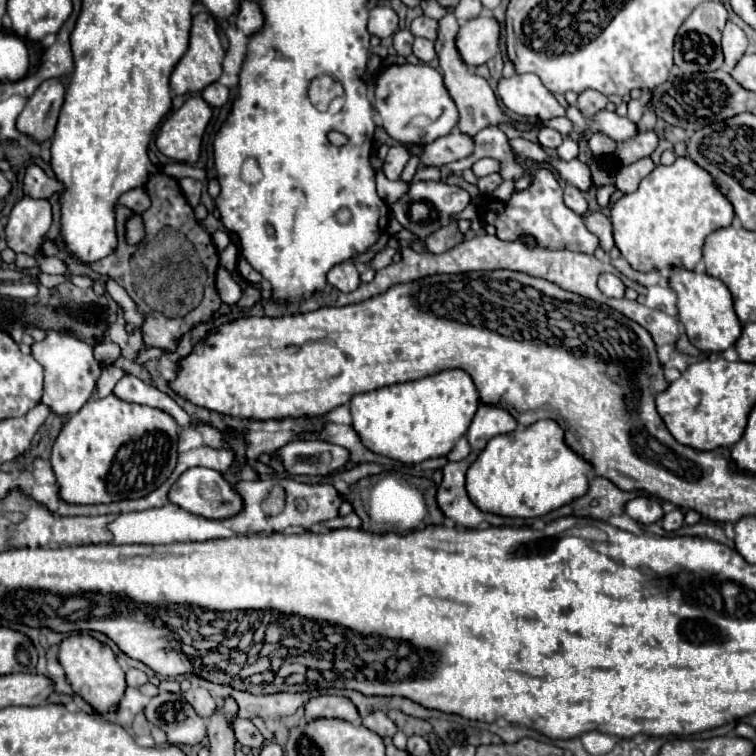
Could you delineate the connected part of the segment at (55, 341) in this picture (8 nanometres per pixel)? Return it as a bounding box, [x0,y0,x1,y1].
[31,330,101,416]

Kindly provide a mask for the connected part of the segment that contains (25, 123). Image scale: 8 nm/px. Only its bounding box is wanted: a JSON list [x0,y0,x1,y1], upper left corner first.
[17,78,65,142]

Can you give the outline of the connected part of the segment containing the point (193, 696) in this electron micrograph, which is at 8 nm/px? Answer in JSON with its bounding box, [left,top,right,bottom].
[183,688,217,716]

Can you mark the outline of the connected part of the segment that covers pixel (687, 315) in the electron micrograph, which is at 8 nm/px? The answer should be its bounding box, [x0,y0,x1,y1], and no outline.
[669,266,741,352]

